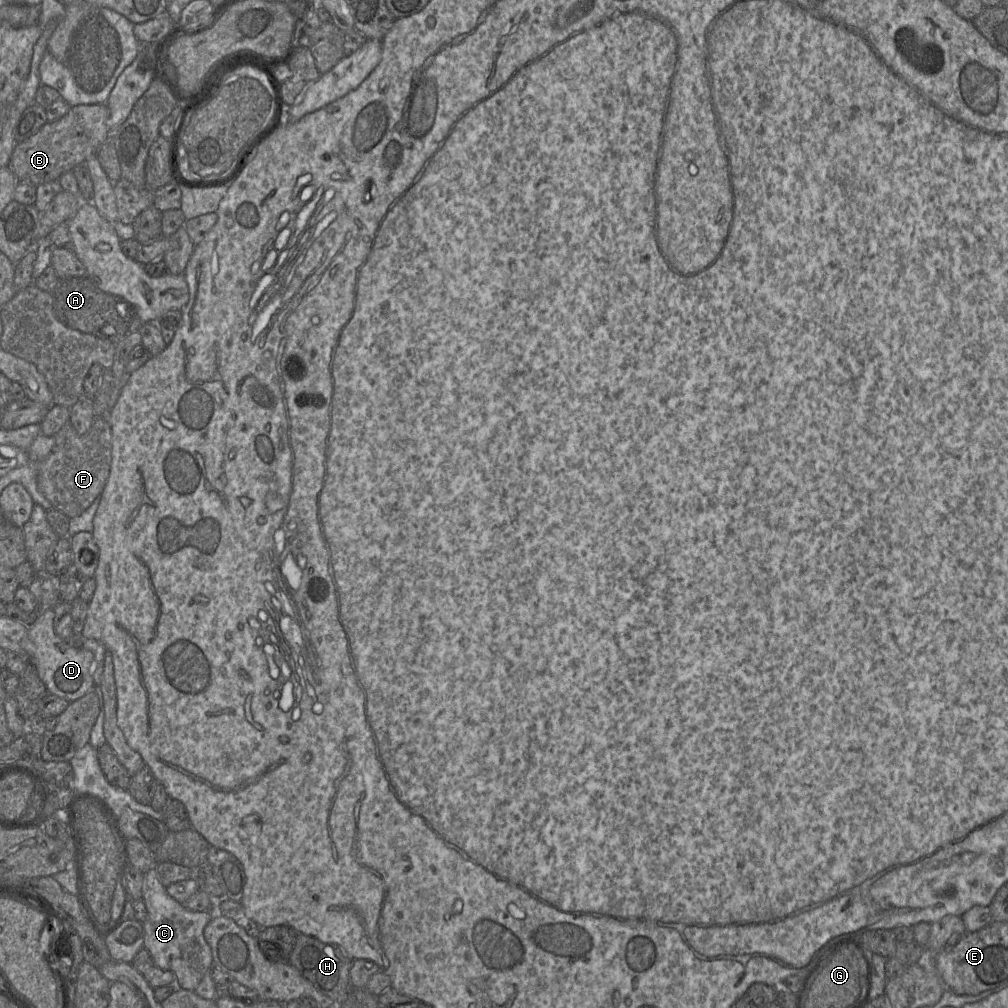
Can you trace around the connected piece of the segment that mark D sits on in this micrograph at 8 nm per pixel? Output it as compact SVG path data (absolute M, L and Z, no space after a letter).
M48 609L42 615L33 618L21 640L21 648L36 668L48 693L72 702L89 691L94 691L94 655L89 650L71 647L65 640L58 637L54 631L53 621L53 609Z

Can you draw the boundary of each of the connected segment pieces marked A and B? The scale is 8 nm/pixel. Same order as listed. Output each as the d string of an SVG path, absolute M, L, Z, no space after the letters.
M88 276L59 278L51 291L57 318L69 328L108 340L115 346L129 335L129 326L136 317L133 305L125 299L100 290Z
M87 104L87 105L77 105L70 107L69 111L59 120L47 122L42 126L34 135L27 138L22 142L15 144L8 167L15 174L19 181L24 181L26 183L32 183L34 185L40 185L49 181L58 180L59 177L68 171L72 171L77 165L83 164L94 155L97 155L99 148L108 140L110 135L110 130L107 126L107 120L109 118L109 109L106 104Z

